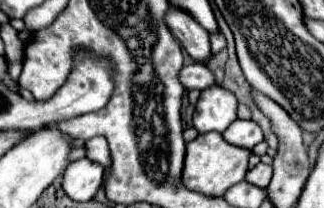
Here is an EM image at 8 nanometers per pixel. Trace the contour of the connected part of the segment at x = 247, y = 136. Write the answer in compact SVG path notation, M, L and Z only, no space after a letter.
M243 119L233 121L225 129L223 137L225 137L225 141L229 141L237 147L245 147L245 149L253 149L257 143L263 141L261 127L255 121L243 121Z

